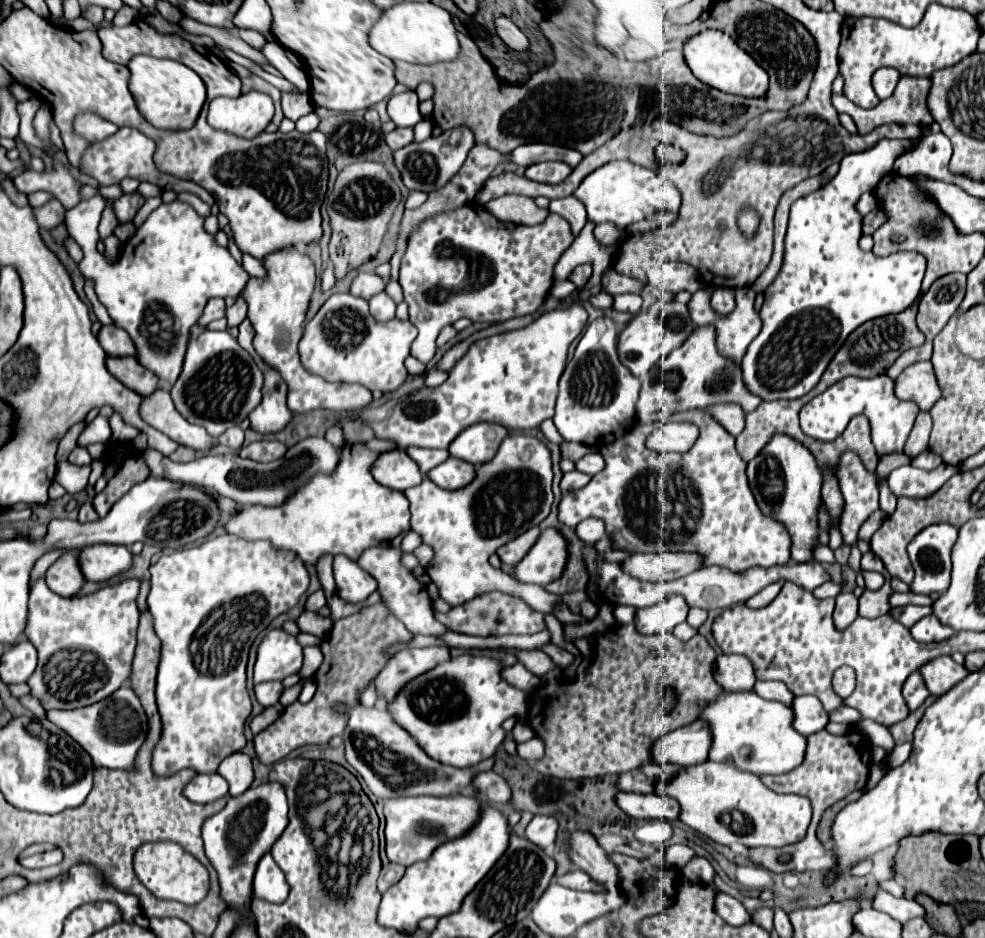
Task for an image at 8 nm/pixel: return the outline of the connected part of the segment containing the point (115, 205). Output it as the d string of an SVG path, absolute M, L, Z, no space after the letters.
M138 192L124 194L124 196L116 198L116 200L112 200L112 210L114 210L114 216L116 216L118 224L132 222L142 204L144 204L144 198Z

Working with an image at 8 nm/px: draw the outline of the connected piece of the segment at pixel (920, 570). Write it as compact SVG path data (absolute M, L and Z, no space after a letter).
M932 524L926 526L922 532L918 532L918 536L908 544L908 554L910 554L910 562L914 564L914 582L910 584L910 590L916 594L930 594L930 592L946 592L946 588L950 586L950 572L952 572L952 562L950 562L950 548L956 542L958 536L958 528L954 528L952 524Z

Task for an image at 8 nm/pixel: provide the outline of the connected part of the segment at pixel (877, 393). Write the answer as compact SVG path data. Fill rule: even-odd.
M880 374L876 378L848 376L840 382L836 382L834 386L830 386L826 392L816 396L802 408L800 428L816 440L836 440L836 436L840 436L844 432L844 428L848 426L848 420L858 414L868 416L870 426L872 426L872 442L876 446L876 452L882 456L882 454L892 454L892 452L904 450L904 442L914 426L918 406L912 402L898 400L894 396L894 382L884 374Z

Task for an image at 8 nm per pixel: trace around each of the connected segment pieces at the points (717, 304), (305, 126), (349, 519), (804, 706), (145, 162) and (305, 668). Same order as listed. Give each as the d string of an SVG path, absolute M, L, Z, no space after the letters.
M718 288L712 294L712 308L720 316L728 316L734 310L734 292L728 288Z
M312 112L298 119L296 121L295 128L299 132L302 132L303 134L307 134L317 129L318 125L319 125L319 118L314 112Z
M332 426L326 432L326 440L336 444L340 448L340 464L336 468L336 472L332 476L314 476L304 488L300 488L300 492L296 492L294 496L290 496L282 506L246 506L242 508L226 526L226 530L230 534L242 536L246 540L270 540L274 548L278 550L292 550L296 552L302 562L306 564L316 564L320 556L324 554L344 554L352 560L356 560L360 556L360 552L364 552L364 548L368 546L380 546L388 542L392 542L396 536L404 536L410 530L410 510L408 510L408 500L402 492L386 488L382 484L378 484L372 474L370 474L370 466L376 460L376 452L368 450L364 444L350 444L344 440L340 426Z
M794 696L792 700L792 728L800 732L802 736L808 736L810 732L820 732L828 724L828 714L824 712L820 700L816 696Z
M120 128L114 136L110 136L108 140L102 140L102 142L94 142L90 144L82 158L80 158L80 168L84 174L96 178L100 182L100 186L110 186L110 184L118 184L122 178L136 178L136 180L144 180L144 182L152 182L156 186L160 186L162 190L172 190L176 194L180 192L190 192L190 194L196 194L202 202L206 202L208 206L214 204L214 196L210 192L206 192L202 186L194 184L194 182L186 182L186 180L180 180L176 176L170 176L170 174L164 174L160 170L156 170L154 166L154 160L152 160L152 154L156 150L156 144L144 136L142 132L138 132L136 128Z
M304 646L304 664L300 668L300 676L302 678L312 678L314 672L318 670L318 666L322 664L322 652L320 646Z

